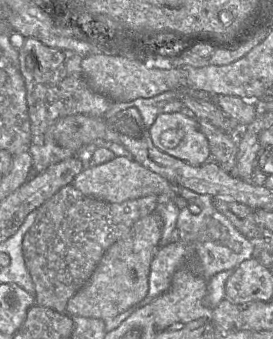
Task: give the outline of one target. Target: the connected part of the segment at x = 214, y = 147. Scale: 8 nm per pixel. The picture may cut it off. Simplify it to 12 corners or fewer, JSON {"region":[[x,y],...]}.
{"region":[[197,119],[210,159],[230,173],[237,146],[210,122]]}

